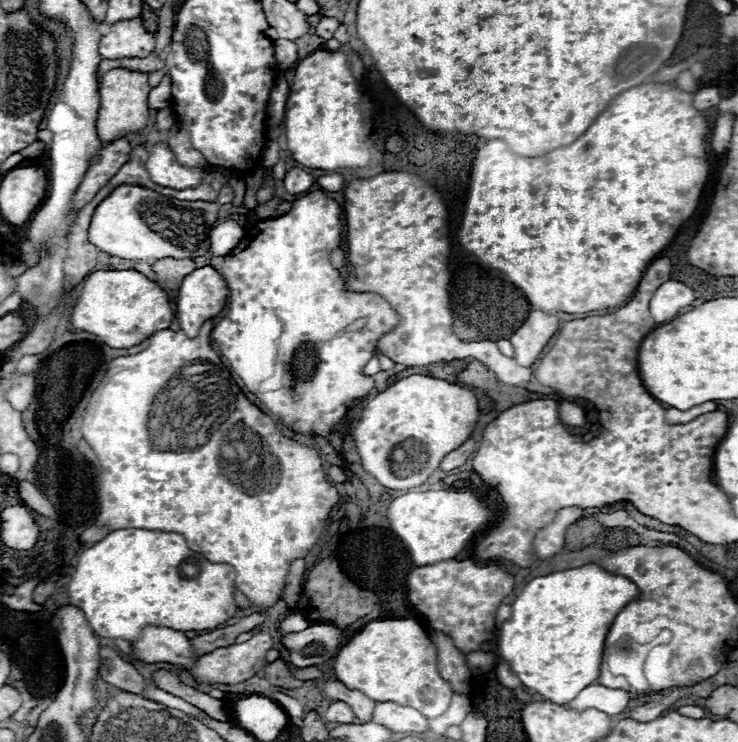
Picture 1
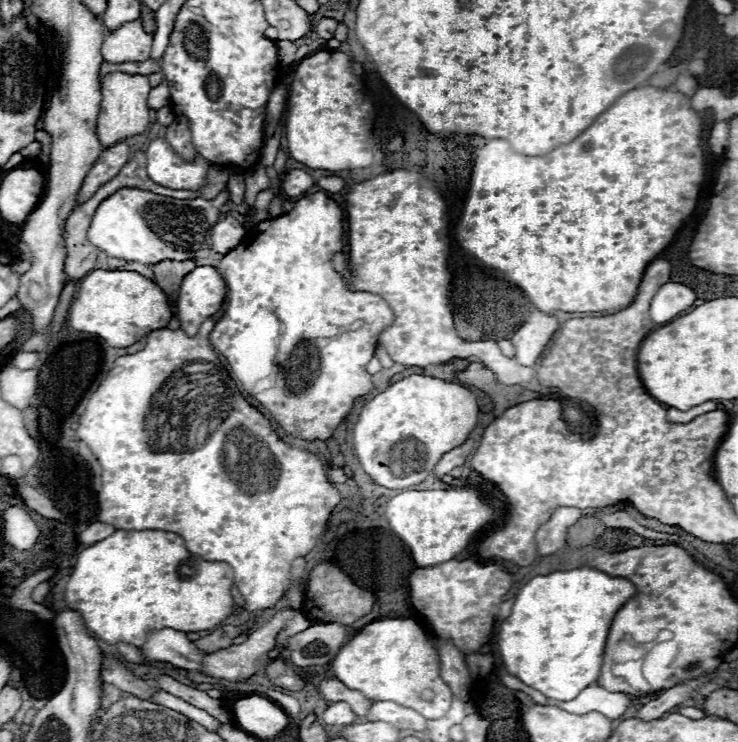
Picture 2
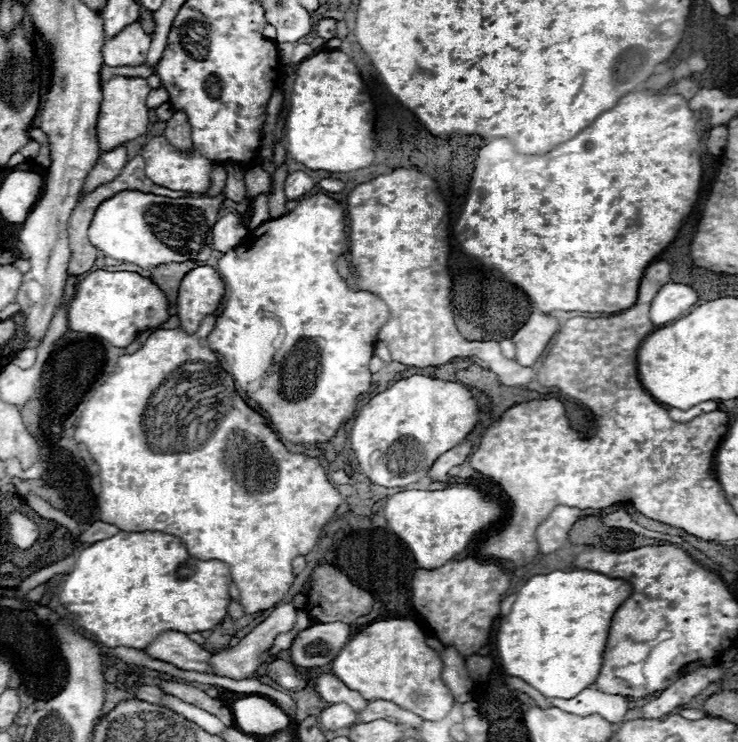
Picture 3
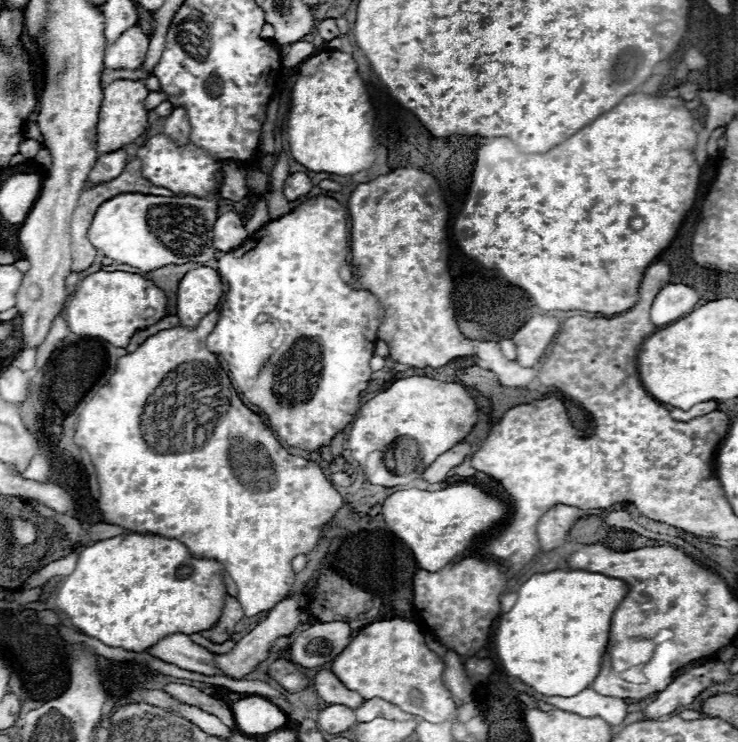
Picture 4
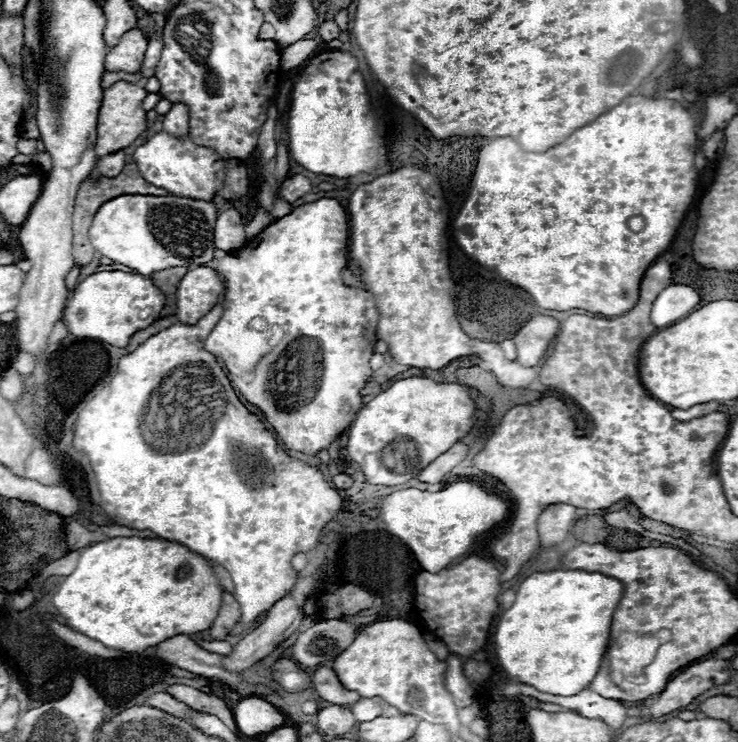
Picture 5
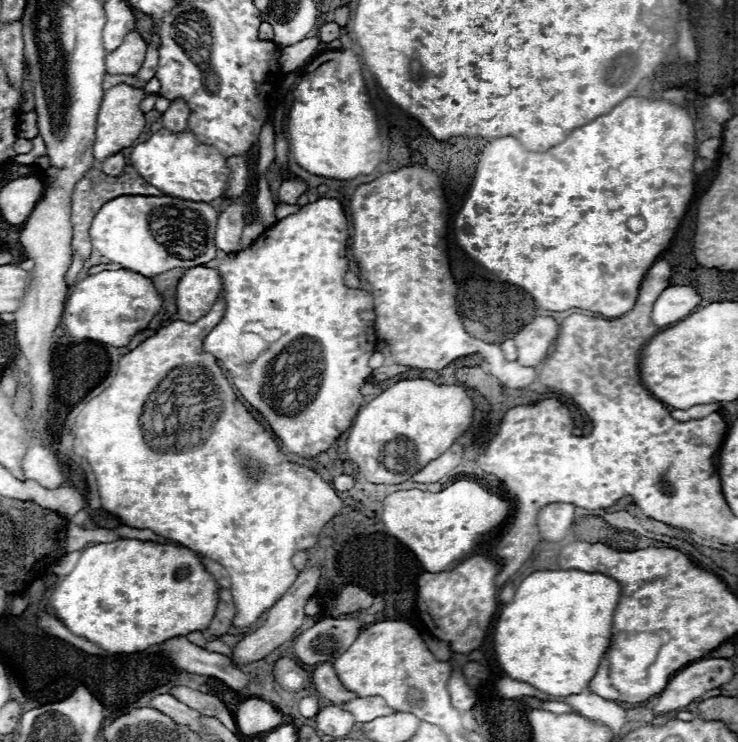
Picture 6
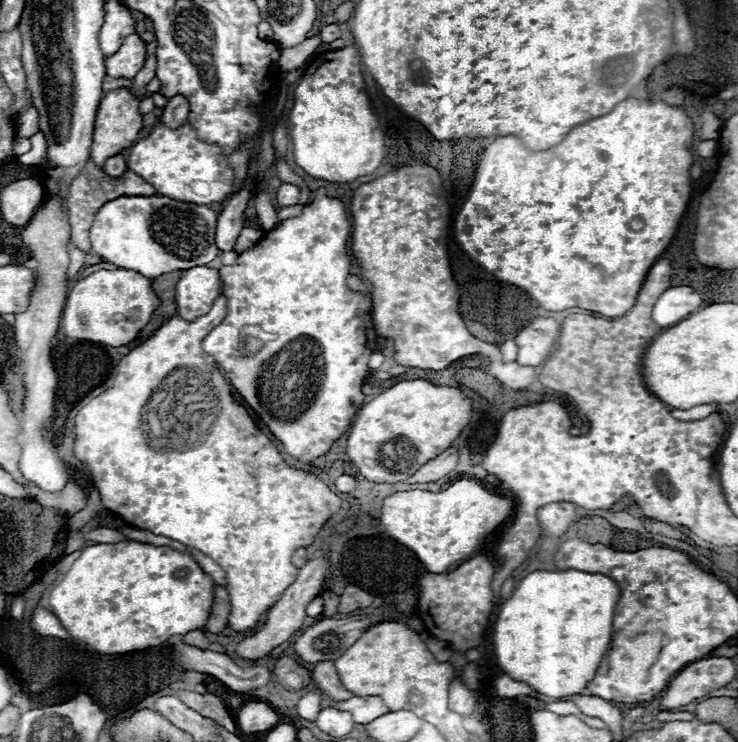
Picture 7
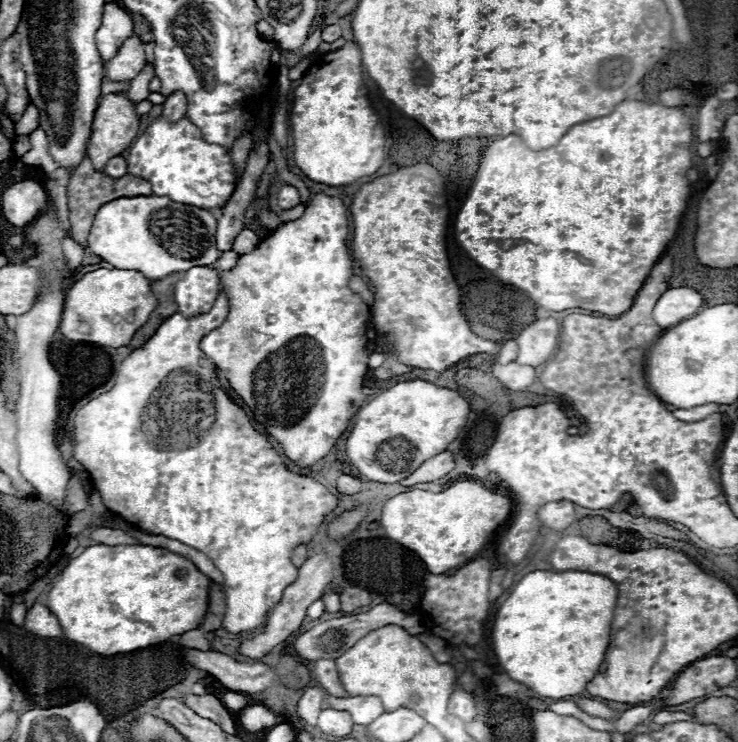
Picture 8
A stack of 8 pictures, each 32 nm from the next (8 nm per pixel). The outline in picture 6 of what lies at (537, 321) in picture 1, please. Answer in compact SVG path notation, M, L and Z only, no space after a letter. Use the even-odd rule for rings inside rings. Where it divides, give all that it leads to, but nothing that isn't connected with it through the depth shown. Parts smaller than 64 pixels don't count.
M536 316L514 338L518 348L516 362L522 366L538 366L558 338L560 324L550 316Z

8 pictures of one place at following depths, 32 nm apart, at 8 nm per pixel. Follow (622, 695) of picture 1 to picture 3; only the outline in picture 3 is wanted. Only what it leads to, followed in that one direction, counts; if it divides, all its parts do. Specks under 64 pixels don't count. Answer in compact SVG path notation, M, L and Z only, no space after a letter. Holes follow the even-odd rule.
M592 686L582 690L576 698L547 698L547 701L551 706L562 708L562 710L578 714L578 716L600 714L610 724L620 724L628 712L628 700L626 698L602 694L600 690L596 690Z

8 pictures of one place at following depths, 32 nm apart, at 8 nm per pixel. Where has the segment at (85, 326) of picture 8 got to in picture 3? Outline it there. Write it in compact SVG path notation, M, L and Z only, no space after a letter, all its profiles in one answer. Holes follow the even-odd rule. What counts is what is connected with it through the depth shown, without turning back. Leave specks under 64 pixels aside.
M96 270L88 274L78 284L76 294L66 308L68 326L72 332L98 336L118 348L126 348L138 332L162 324L168 316L166 294L154 286L150 278L144 278L136 272Z

